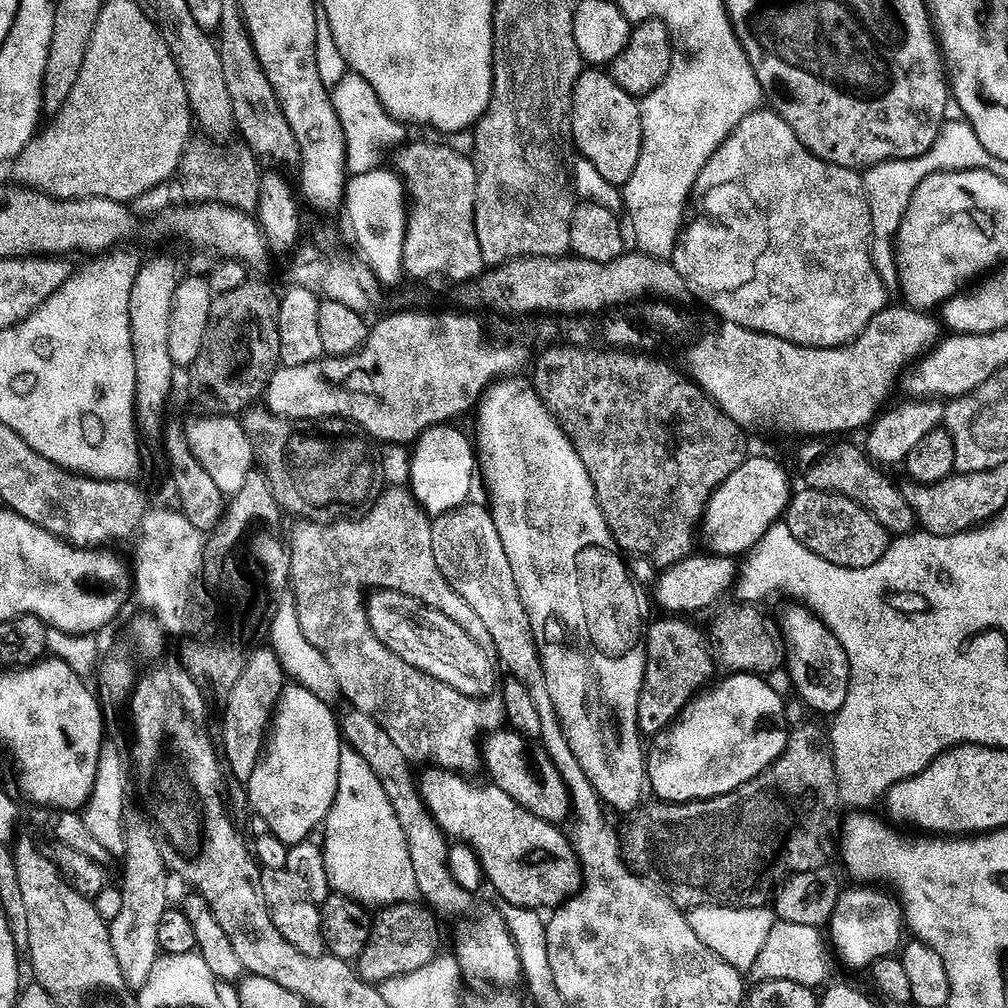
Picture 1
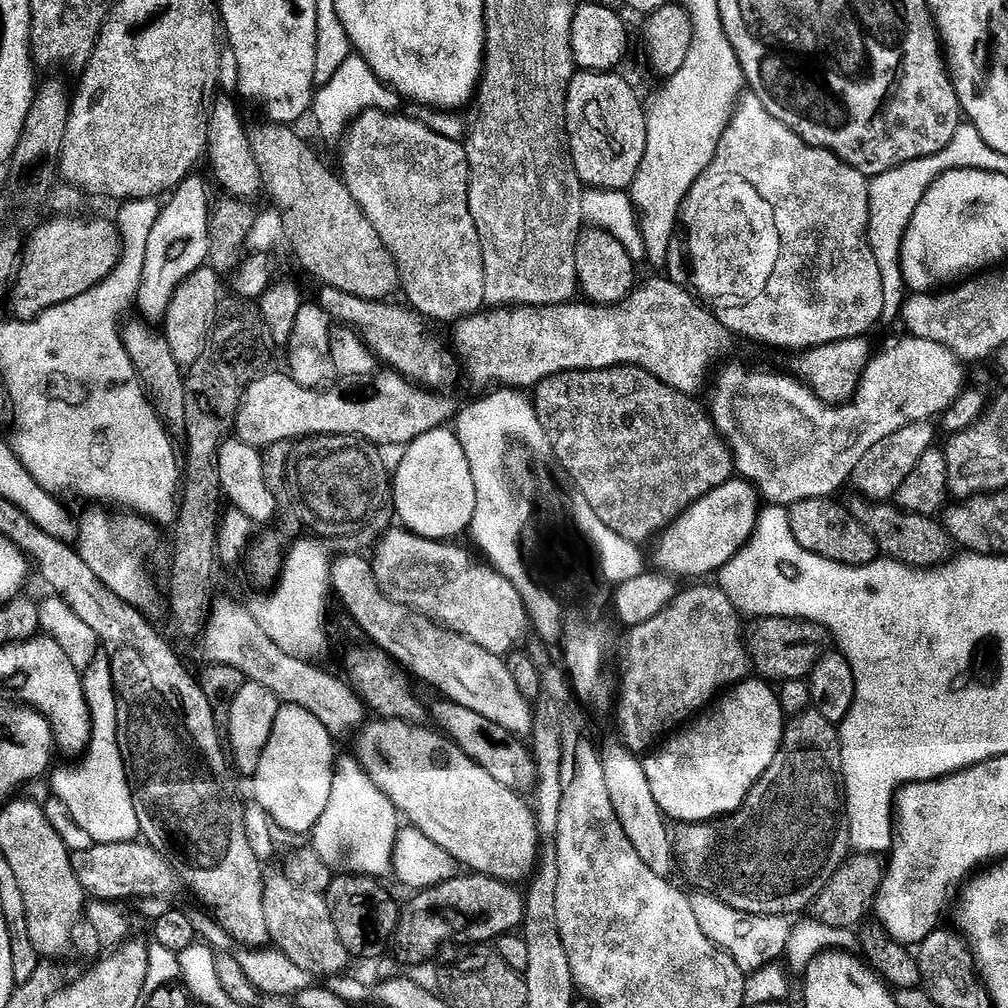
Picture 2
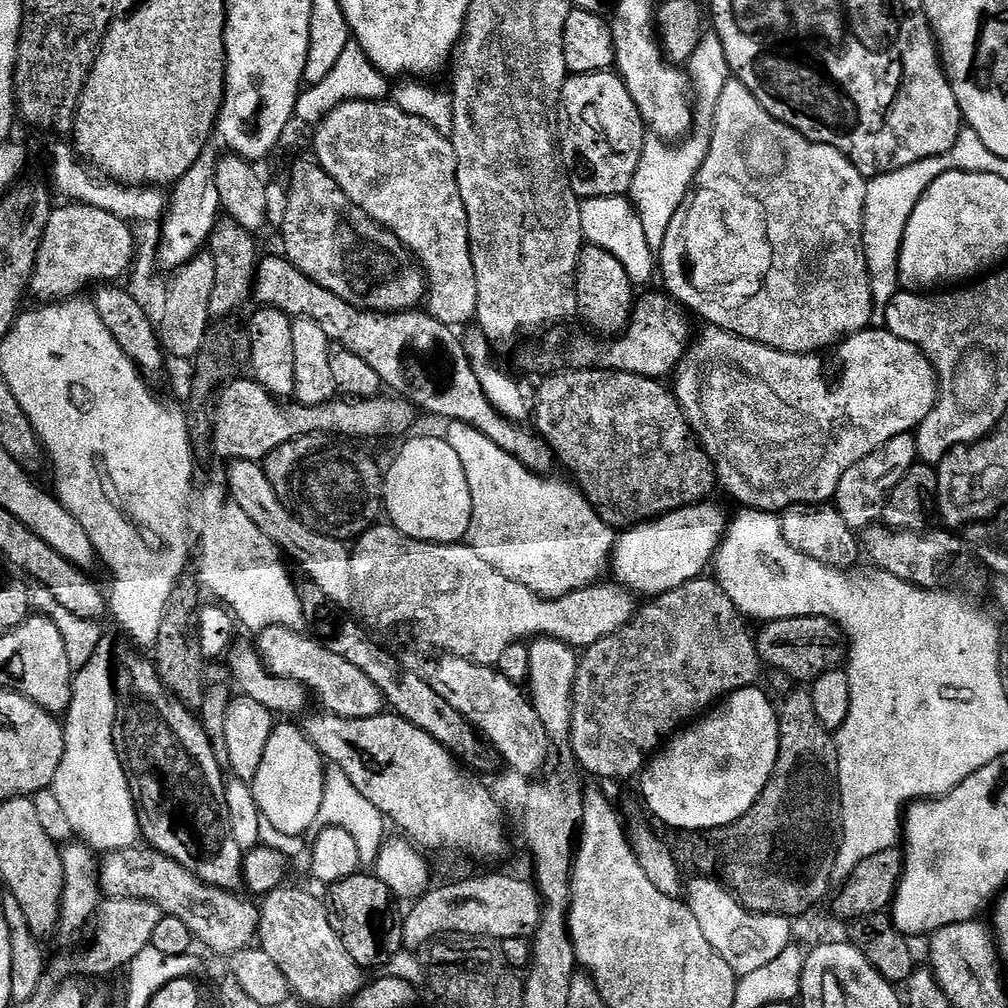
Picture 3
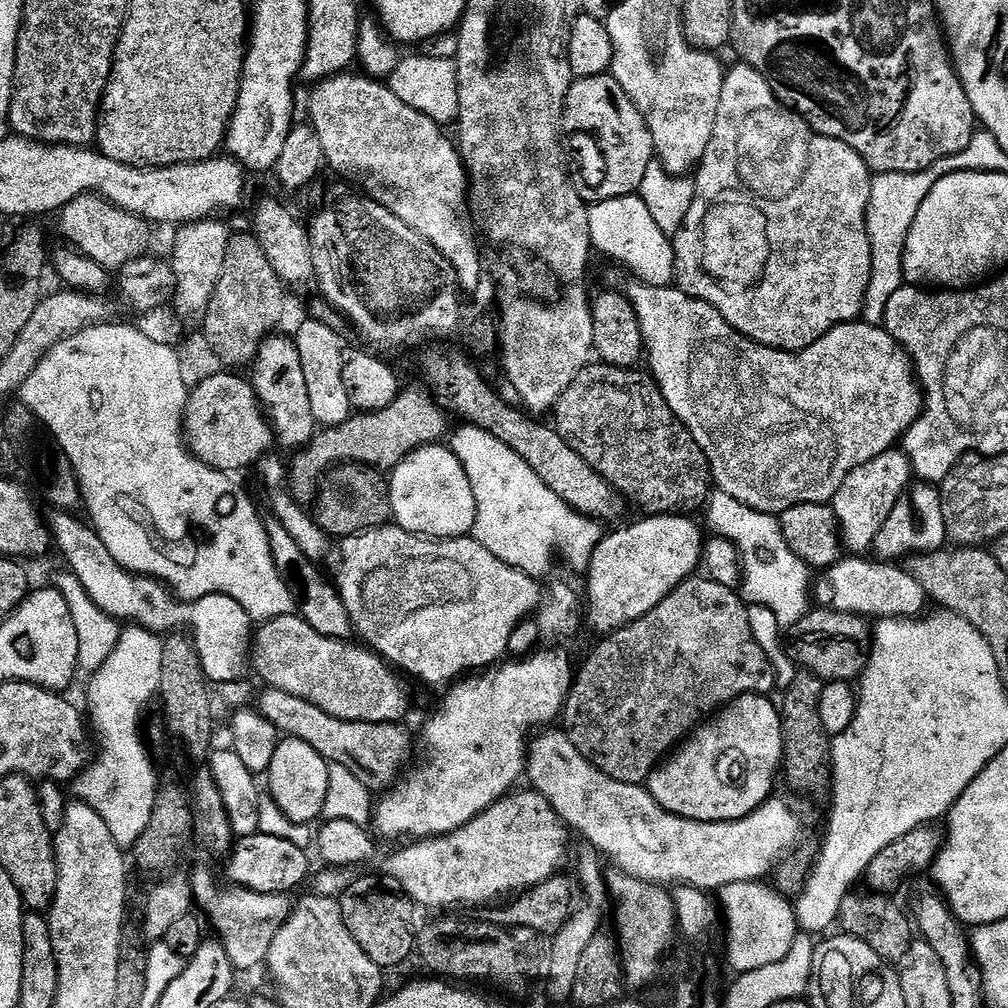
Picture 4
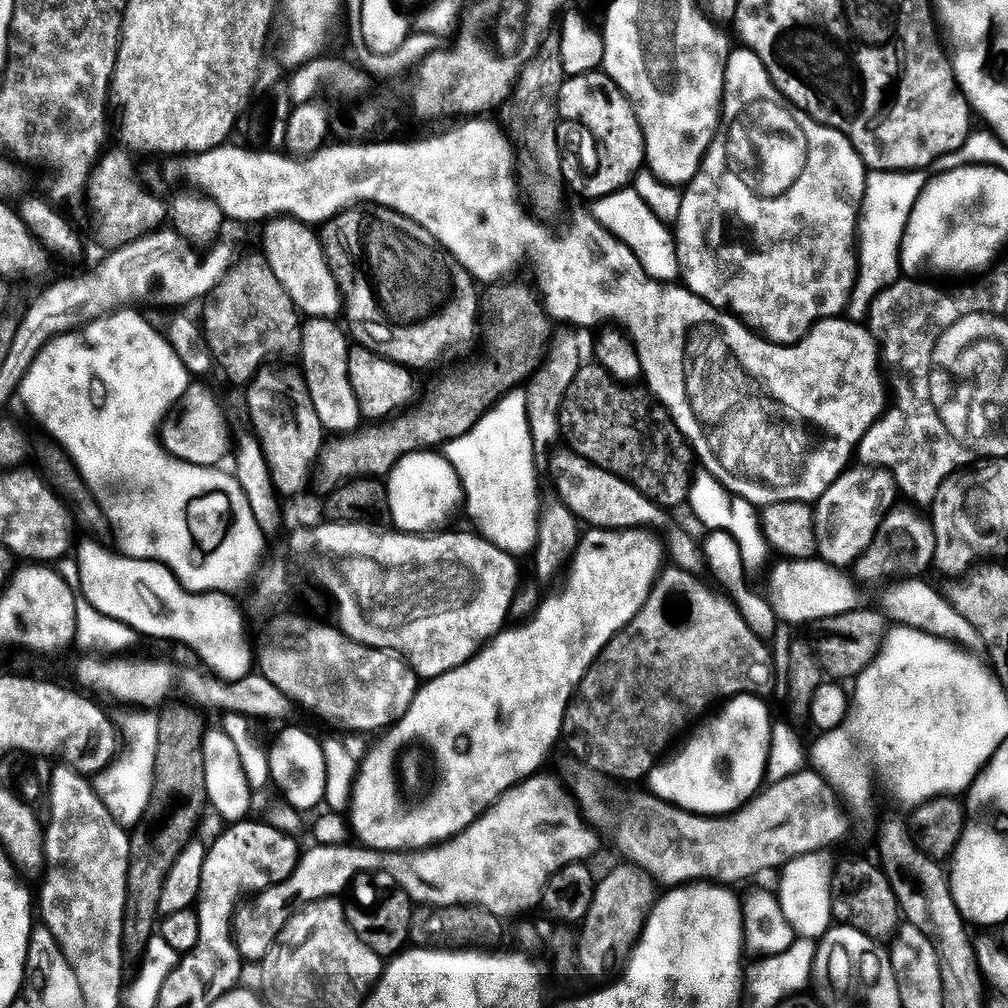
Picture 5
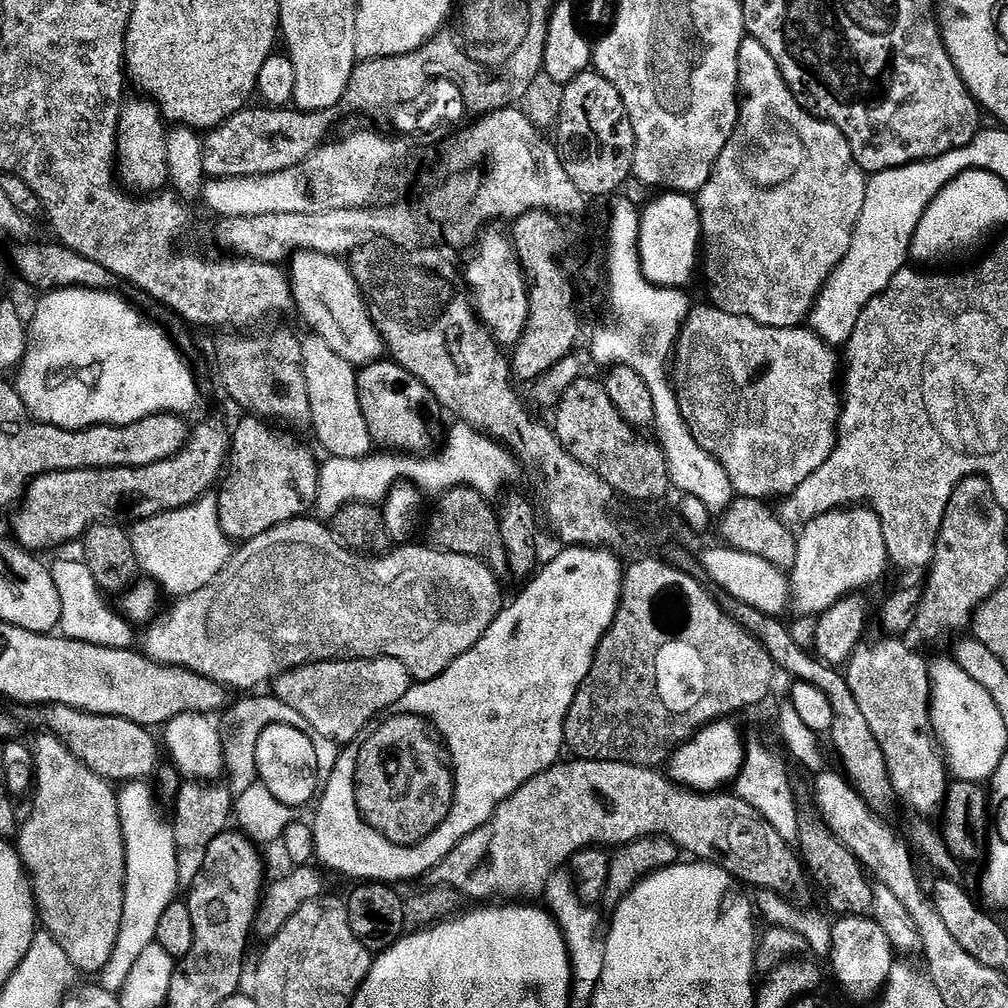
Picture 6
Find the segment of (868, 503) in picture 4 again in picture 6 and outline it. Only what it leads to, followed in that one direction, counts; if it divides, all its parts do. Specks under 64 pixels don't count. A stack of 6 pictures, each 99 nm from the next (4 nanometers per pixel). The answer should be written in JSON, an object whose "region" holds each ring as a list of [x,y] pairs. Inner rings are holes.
{"region":[[[845,506],[834,512],[827,512],[818,518],[808,521],[799,529],[796,537],[796,563],[790,569],[791,581],[791,599],[794,601],[794,608],[796,604],[796,612],[800,614],[819,614],[825,612],[828,608],[833,608],[839,600],[851,597],[852,592],[856,592],[859,588],[864,588],[867,584],[876,584],[884,574],[884,566],[889,565],[888,547],[884,542],[884,531],[882,530],[882,522],[876,517],[876,513],[868,506]]]}

